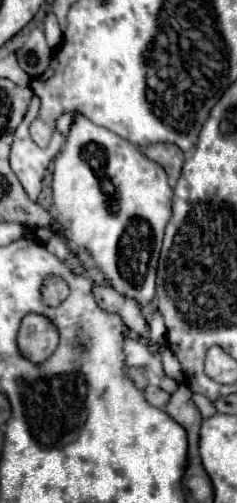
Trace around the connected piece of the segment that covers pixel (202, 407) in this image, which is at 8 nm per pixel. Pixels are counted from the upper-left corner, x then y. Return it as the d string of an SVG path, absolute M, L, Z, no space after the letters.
M193 394L191 396L191 400L195 402L195 406L199 408L199 412L201 412L201 416L203 418L207 418L207 416L213 416L217 410L213 408L213 404L211 404L211 400L207 400L205 396L199 396L199 394Z

